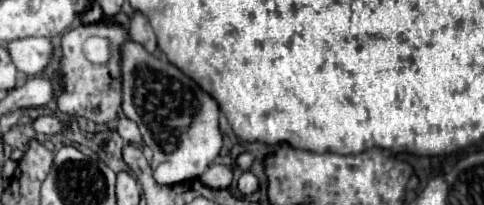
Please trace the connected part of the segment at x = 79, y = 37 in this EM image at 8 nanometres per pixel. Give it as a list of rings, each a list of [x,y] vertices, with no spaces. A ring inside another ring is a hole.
[[[96,22],[96,24],[86,24],[86,26],[82,24],[82,26],[78,26],[78,28],[74,28],[62,36],[62,52],[64,52],[62,72],[68,78],[68,84],[58,98],[58,108],[66,114],[72,114],[72,116],[92,116],[94,104],[98,104],[98,100],[122,100],[122,84],[120,84],[118,74],[116,74],[116,62],[114,62],[114,88],[112,88],[110,68],[100,66],[100,64],[92,64],[90,60],[86,60],[86,56],[82,52],[82,44],[90,36],[108,36],[112,42],[112,52],[118,52],[120,38],[116,38],[116,36],[128,36],[128,34],[120,26]]]

